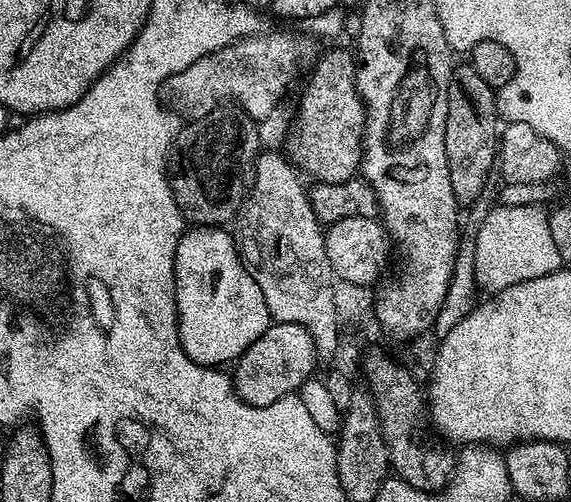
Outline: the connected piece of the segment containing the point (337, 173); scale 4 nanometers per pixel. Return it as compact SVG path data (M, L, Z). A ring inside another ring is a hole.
M332 48L321 54L300 96L300 113L288 136L286 156L301 173L309 172L313 181L329 184L353 179L363 155L364 102L356 85L356 57L349 49Z

